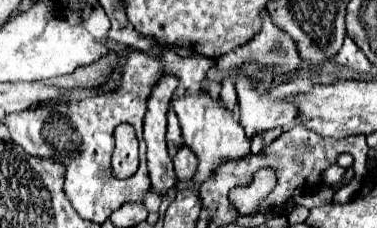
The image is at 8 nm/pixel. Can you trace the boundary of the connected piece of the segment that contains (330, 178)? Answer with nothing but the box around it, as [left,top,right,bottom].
[321,164,345,186]

